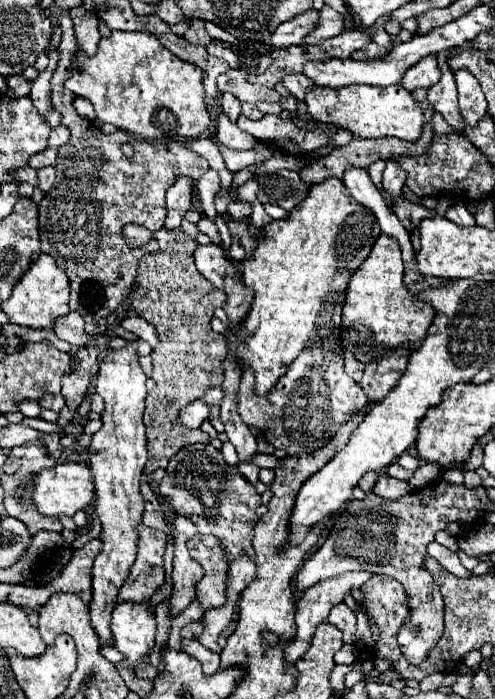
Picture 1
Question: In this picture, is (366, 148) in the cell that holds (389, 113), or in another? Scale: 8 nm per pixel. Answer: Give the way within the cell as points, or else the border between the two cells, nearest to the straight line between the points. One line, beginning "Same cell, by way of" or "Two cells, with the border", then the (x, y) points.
Two cells, with the border (355, 137), (362, 139), (395, 137), (402, 141), (416, 142), (422, 134), (425, 123)

